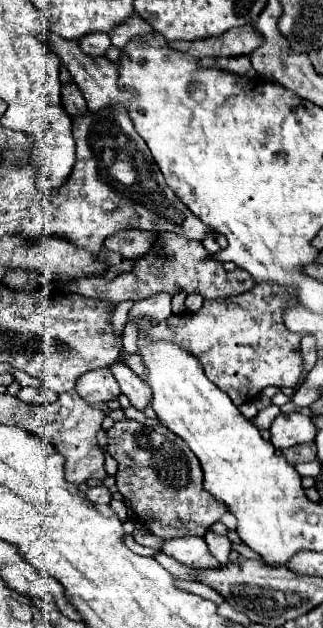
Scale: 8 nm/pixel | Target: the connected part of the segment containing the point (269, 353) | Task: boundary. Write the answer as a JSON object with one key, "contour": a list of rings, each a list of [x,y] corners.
{"contour":[[[259,283],[251,291],[223,297],[205,299],[203,307],[195,313],[171,315],[169,319],[155,323],[147,331],[149,339],[165,339],[183,347],[197,357],[207,377],[223,389],[231,401],[239,407],[259,395],[265,387],[295,387],[303,373],[301,337],[287,331],[283,323],[283,311],[295,299],[295,291],[277,283]]]}

